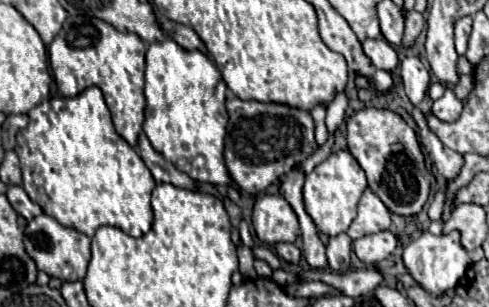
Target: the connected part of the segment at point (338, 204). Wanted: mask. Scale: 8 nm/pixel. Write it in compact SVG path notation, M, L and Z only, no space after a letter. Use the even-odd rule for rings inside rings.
M334 151L326 161L316 165L314 171L306 175L304 203L318 231L328 237L344 233L352 223L352 219L356 217L356 207L364 189L366 189L364 169L358 165L358 161L352 157L350 151Z

